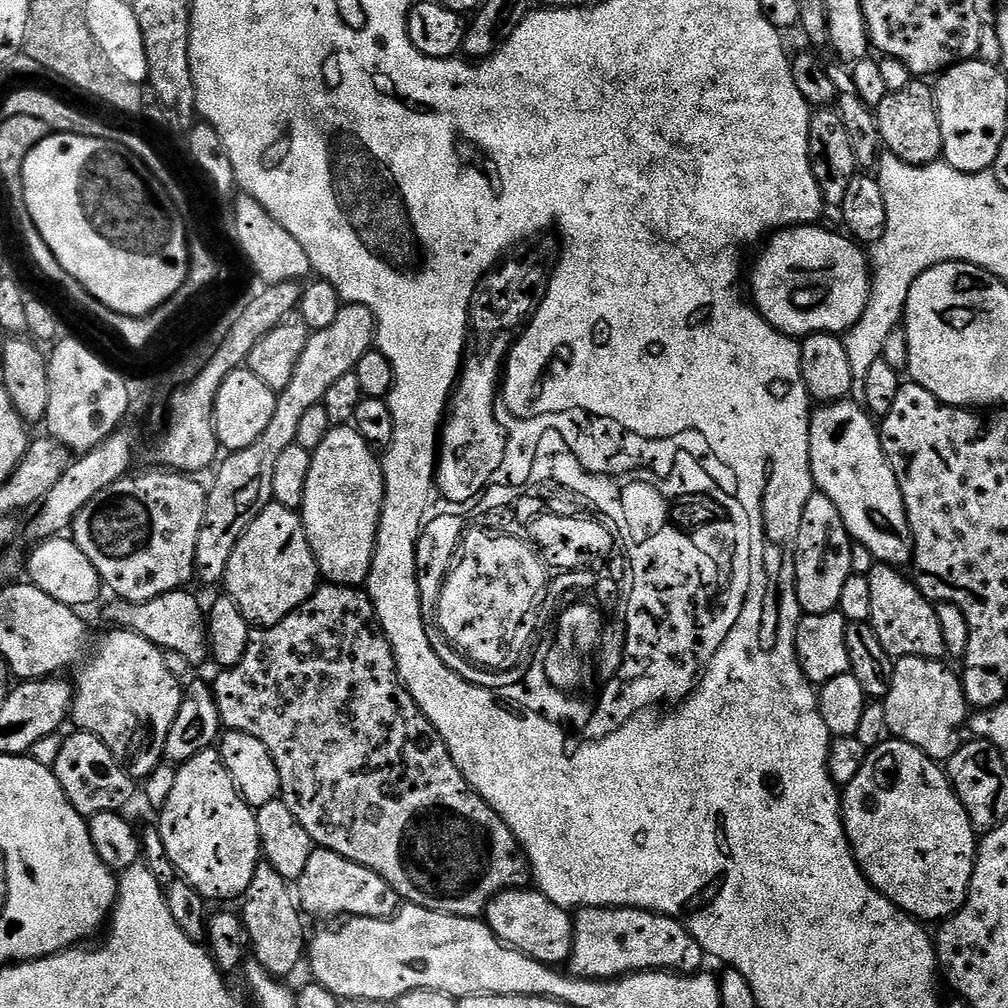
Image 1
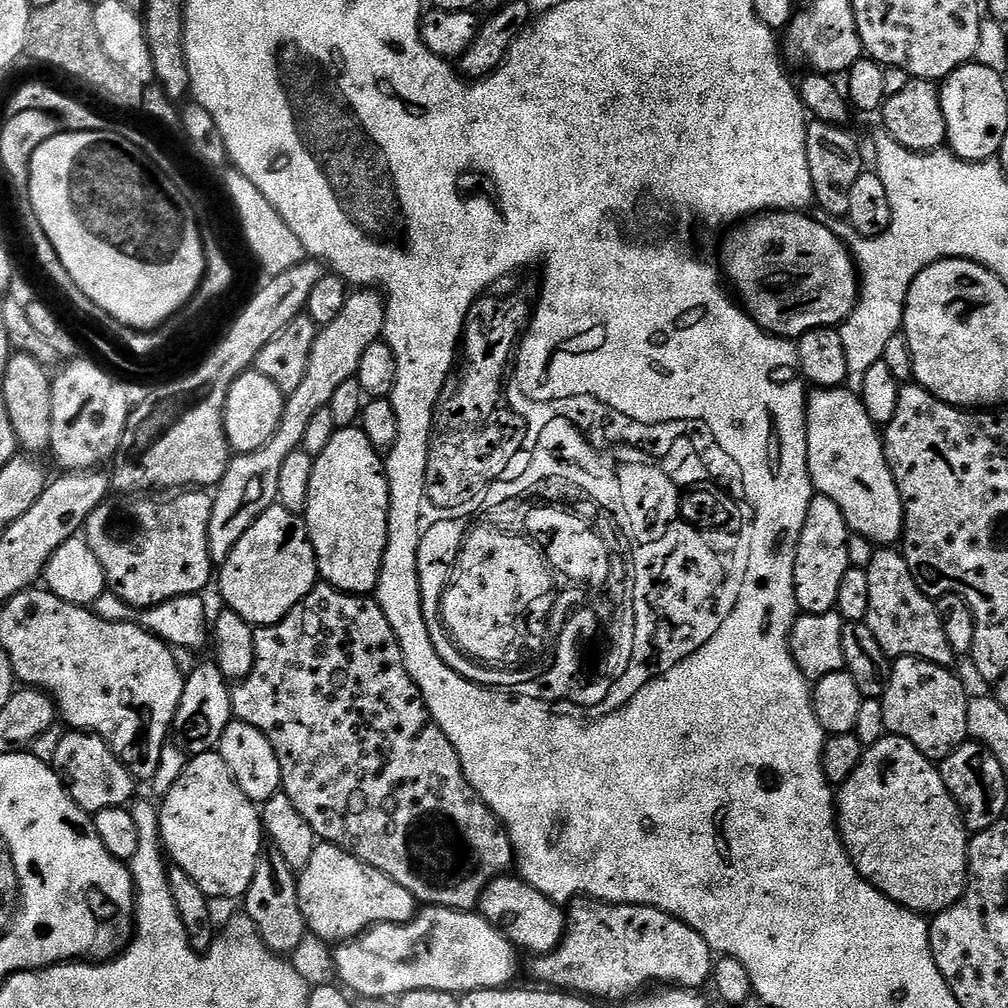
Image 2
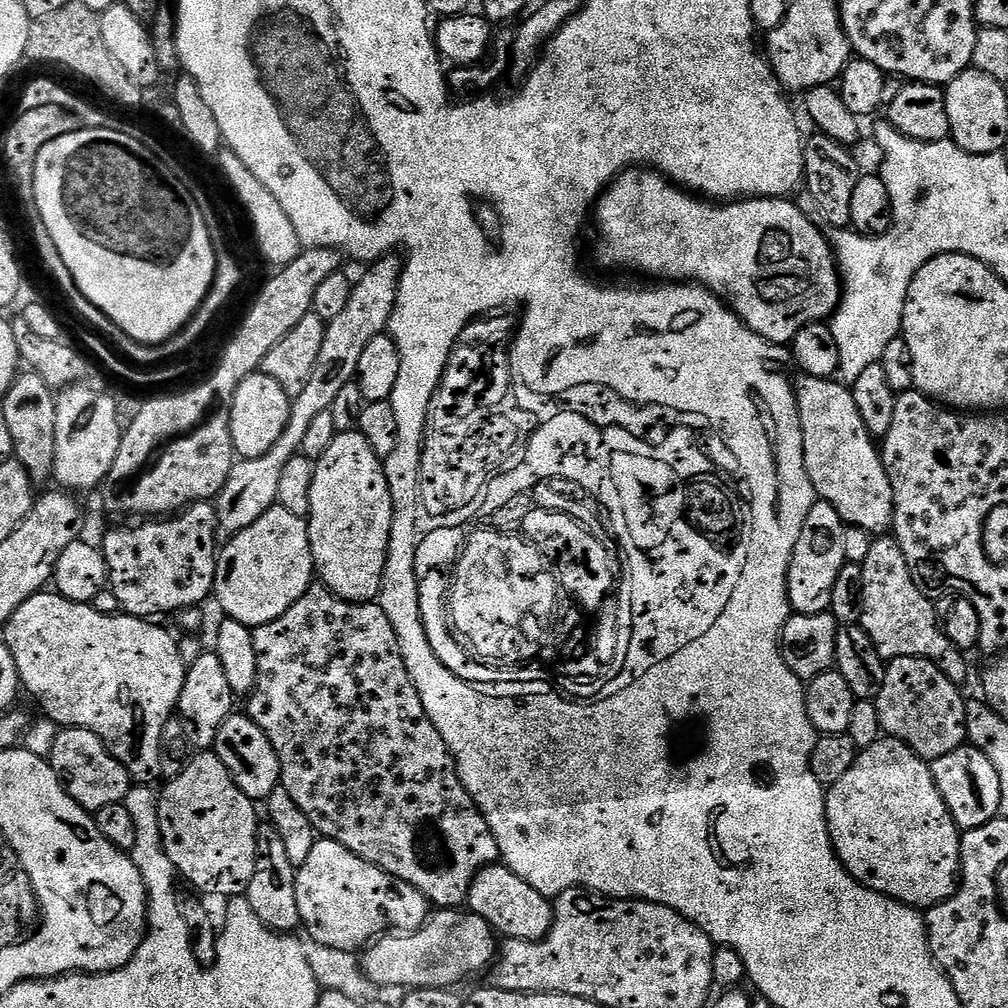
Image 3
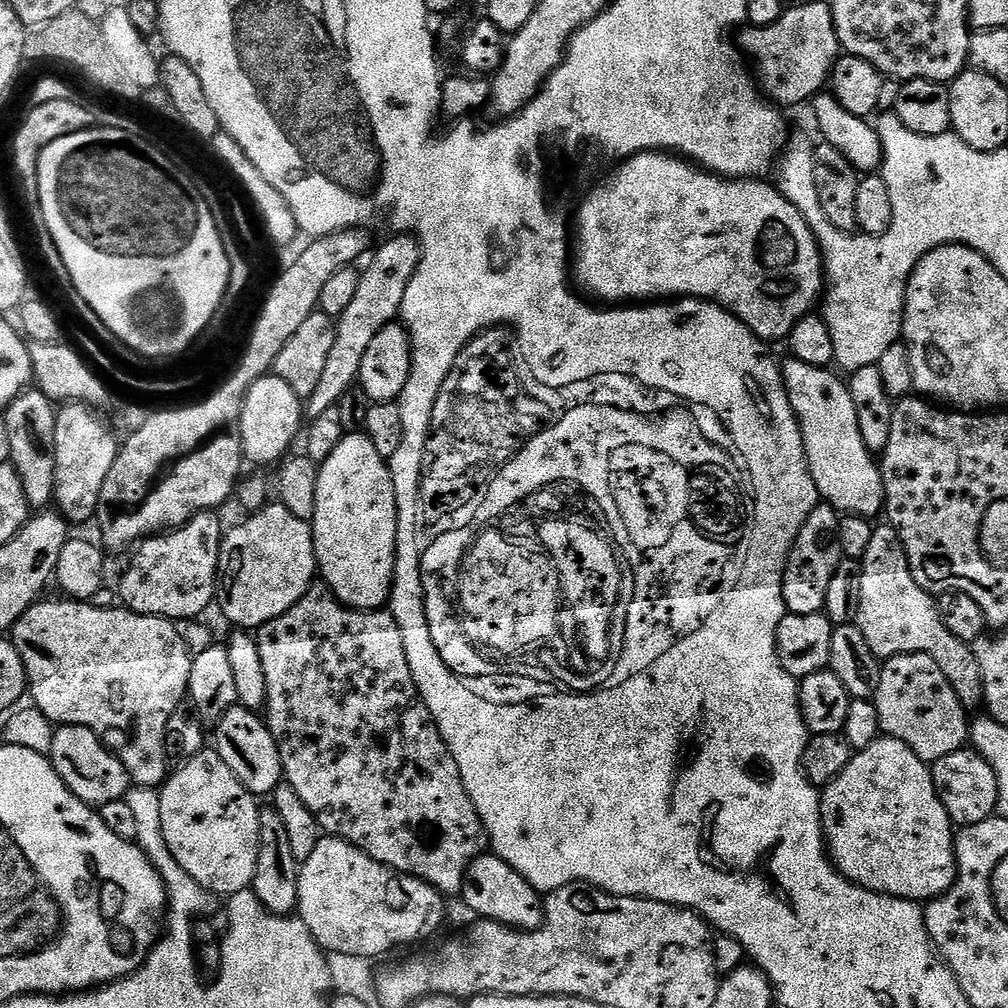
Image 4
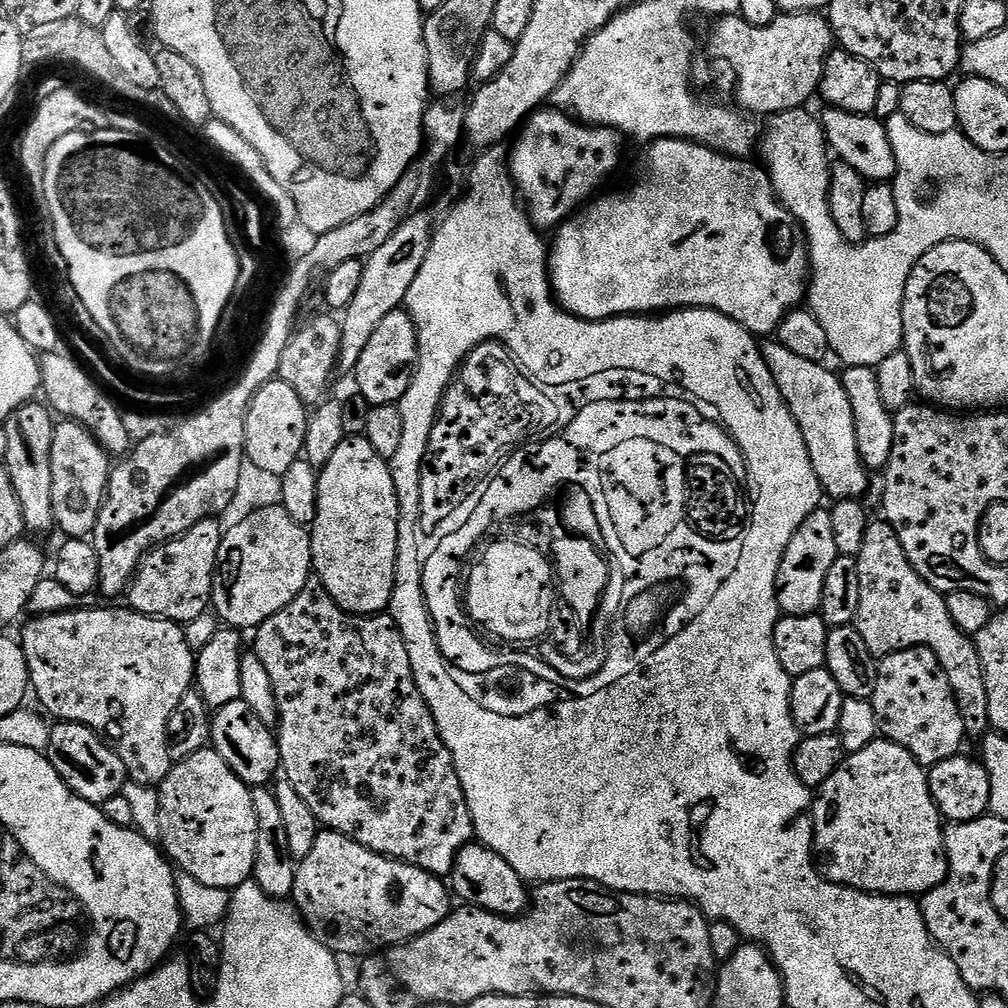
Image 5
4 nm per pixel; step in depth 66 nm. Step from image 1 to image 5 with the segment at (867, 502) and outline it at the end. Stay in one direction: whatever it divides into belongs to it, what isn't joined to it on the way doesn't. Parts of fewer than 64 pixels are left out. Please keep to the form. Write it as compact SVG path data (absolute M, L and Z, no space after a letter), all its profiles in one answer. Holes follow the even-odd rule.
M779 342L765 343L762 351L764 361L774 374L774 386L782 394L794 422L798 422L798 430L802 430L802 438L806 442L806 450L810 454L810 462L814 466L814 474L818 474L818 482L825 493L832 495L833 501L860 500L863 492L868 488L869 469L864 467L860 451L858 450L858 434L854 426L854 414L850 410L850 397L844 389L844 381L839 375L836 376L824 362L810 362L810 358L802 358L794 354L786 345Z

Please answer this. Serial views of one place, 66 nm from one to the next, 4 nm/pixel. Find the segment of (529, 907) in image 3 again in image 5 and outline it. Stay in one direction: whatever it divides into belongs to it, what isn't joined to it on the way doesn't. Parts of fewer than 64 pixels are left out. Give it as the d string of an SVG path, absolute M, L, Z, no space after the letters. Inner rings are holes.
M473 842L460 849L452 867L450 888L465 905L481 908L499 916L522 916L530 907L530 888L521 876L494 850L484 844Z

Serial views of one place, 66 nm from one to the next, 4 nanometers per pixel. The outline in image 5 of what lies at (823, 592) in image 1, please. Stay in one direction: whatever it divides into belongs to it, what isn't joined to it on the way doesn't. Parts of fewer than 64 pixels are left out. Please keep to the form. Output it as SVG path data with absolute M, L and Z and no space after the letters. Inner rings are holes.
M827 507L817 508L802 526L790 538L790 546L786 546L786 554L782 554L782 562L776 579L776 605L785 616L811 616L819 613L822 602L822 586L826 586L826 574L830 574L830 566L834 566L838 556L838 546L834 543L834 526L830 523L830 511Z

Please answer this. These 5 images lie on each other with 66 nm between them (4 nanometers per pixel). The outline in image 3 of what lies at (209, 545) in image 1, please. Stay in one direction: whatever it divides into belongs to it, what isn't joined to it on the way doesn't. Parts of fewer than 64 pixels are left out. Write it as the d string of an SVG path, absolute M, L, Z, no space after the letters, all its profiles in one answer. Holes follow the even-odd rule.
M389 254L378 261L369 263L367 265L368 273L361 280L357 279L352 285L350 303L347 304L346 310L342 310L342 314L338 314L338 318L327 321L326 342L322 342L322 354L318 354L318 366L314 366L314 374L310 378L310 382L306 382L306 390L302 390L302 394L298 394L298 398L292 401L290 422L286 426L286 430L282 430L282 438L278 438L278 442L274 442L274 446L270 446L270 450L262 458L240 460L230 470L230 478L226 478L226 486L214 501L218 514L218 529L223 535L225 532L225 537L237 536L242 530L246 530L246 526L254 526L254 522L258 522L258 518L262 518L262 514L266 514L266 510L270 510L276 504L278 481L282 470L286 466L286 462L290 462L290 458L294 458L300 452L302 438L306 438L313 419L316 415L328 411L334 402L334 397L341 392L342 386L355 381L362 350L366 350L370 338L381 335L387 329L388 320L396 305L396 299L400 293L402 271L402 260L401 257L400 260L398 257L399 255Z

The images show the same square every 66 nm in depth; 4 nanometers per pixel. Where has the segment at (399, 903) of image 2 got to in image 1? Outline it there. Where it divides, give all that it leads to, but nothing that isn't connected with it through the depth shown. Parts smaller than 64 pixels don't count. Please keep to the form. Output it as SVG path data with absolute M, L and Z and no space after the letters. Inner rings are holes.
M313 847L310 862L306 862L306 870L298 881L298 903L309 917L361 916L371 920L387 920L396 915L402 901L394 886L390 886L390 882L386 882L386 878L382 878L374 870L358 866L358 862L350 862L342 858L342 854Z

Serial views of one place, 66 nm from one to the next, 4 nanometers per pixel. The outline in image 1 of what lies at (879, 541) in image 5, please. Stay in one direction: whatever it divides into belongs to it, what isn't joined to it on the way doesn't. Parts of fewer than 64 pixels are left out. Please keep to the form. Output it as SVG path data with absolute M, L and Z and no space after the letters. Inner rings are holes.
M877 563L867 575L870 582L872 629L882 642L882 650L893 658L924 656L927 660L944 660L946 642L942 642L942 626L938 626L936 604L921 594L911 579L903 576L899 567Z

